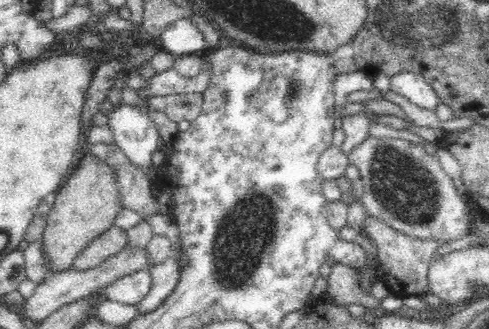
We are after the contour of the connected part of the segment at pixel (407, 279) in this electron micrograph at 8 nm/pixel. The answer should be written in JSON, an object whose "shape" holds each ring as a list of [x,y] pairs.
{"shape":[[[365,216],[361,226],[361,232],[377,245],[377,275],[384,281],[388,290],[401,298],[413,295],[425,296],[429,291],[428,264],[434,259],[437,248],[443,242],[439,239],[421,239],[395,231],[387,223],[371,216]]]}

